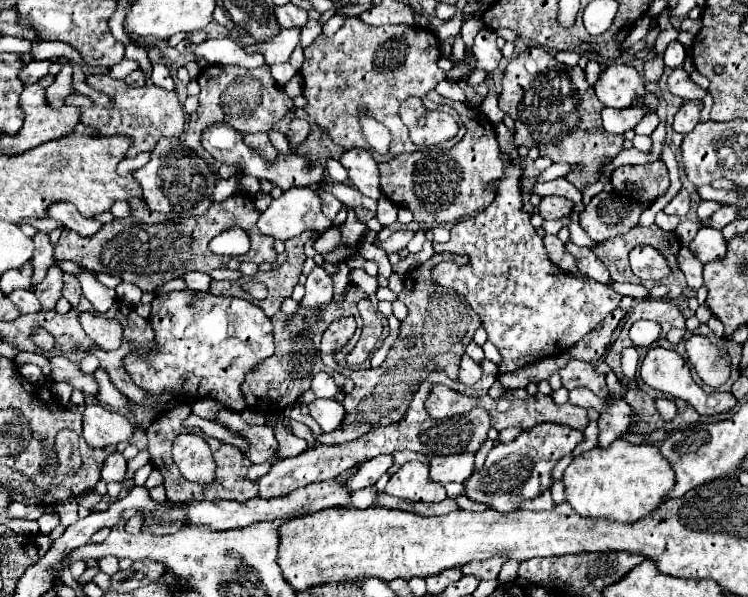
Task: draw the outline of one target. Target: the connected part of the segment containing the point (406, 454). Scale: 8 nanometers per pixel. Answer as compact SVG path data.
M395 451L395 453L393 453L393 467L399 469L399 465L403 465L405 461L411 461L411 459L417 459L417 461L429 463L427 457L421 455L421 453L415 453L415 451Z

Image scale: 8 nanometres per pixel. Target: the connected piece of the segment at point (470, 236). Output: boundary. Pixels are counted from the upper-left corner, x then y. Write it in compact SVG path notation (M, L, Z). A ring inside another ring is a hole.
M517 165L505 167L505 175L501 177L495 201L487 209L479 211L477 215L461 219L451 227L451 241L447 243L449 251L467 255L469 263L459 267L457 263L443 261L433 269L431 275L433 281L437 281L437 285L451 287L453 291L463 293L467 297L467 303L481 317L481 325L485 327L489 341L503 355L499 373L509 373L537 359L565 353L571 345L575 345L589 331L593 331L603 321L603 317L611 313L621 301L621 295L609 289L607 285L601 285L595 279L587 279L587 281L577 279L557 269L549 261L541 237L535 233L535 227L529 223L529 215L521 209L519 177L521 177L521 167Z

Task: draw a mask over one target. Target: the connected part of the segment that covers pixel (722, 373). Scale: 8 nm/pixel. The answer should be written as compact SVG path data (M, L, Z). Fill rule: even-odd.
M693 335L685 342L690 365L705 385L717 389L729 377L729 358L724 349L718 349L708 338Z

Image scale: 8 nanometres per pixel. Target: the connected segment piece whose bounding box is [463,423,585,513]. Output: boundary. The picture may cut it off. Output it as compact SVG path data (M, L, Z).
M541 423L527 431L521 431L521 435L511 443L497 445L489 451L485 465L463 483L465 497L477 503L485 503L501 513L515 511L523 501L535 499L551 487L551 469L565 453L571 453L583 439L583 431L557 423Z

